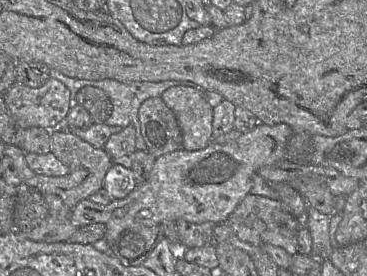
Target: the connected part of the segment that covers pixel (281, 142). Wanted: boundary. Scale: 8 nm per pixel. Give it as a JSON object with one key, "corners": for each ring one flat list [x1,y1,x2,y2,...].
{"corners":[[258,122,254,129,224,145,211,142,201,150,167,153,156,158,148,179,126,197,113,199,107,205,84,199,71,210,70,220,77,227,104,224,103,238,111,248,121,233,135,226,161,225,179,219,195,224,222,223,250,193,253,177,260,168,286,160,286,146,292,134,287,124]]}

